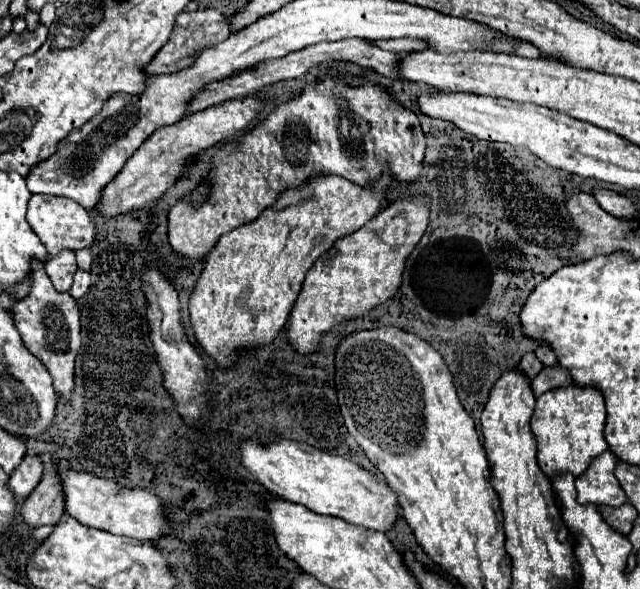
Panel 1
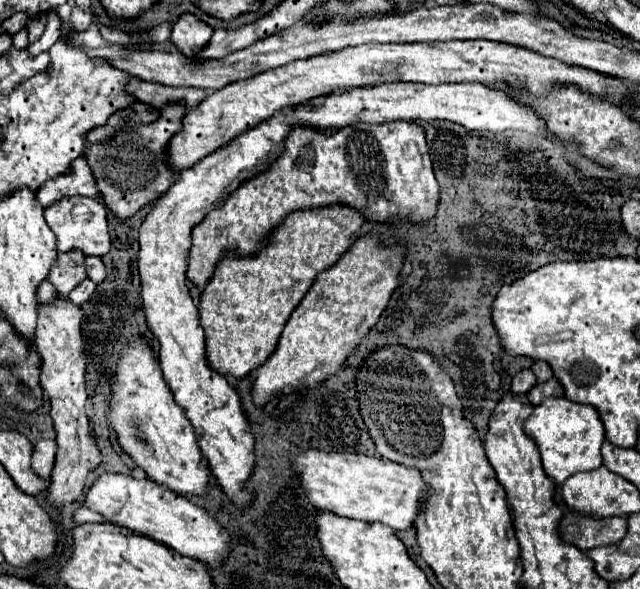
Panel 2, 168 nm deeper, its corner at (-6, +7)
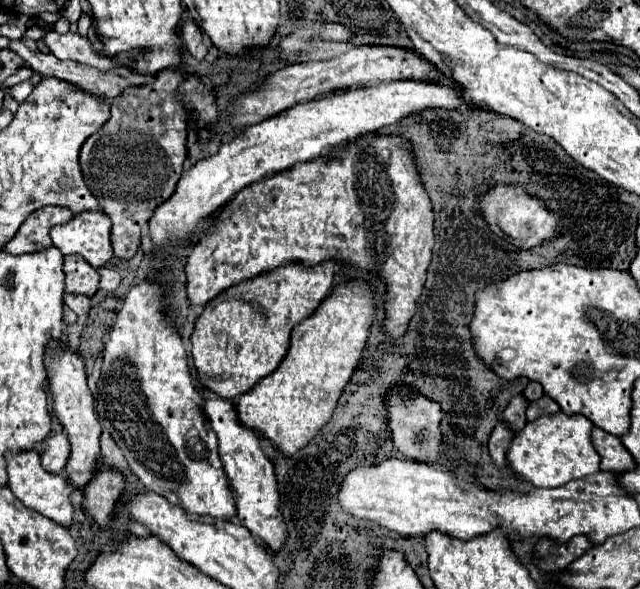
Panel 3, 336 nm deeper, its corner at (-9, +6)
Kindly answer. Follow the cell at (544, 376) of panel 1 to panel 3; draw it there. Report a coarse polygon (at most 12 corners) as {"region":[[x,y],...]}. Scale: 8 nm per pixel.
{"region":[[548,395],[528,405],[528,421],[558,413],[560,405]]}

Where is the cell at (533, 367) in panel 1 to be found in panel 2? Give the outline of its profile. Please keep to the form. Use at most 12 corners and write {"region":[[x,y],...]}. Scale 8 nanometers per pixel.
{"region":[[529,370],[519,372],[511,382],[511,394],[527,394],[535,386]]}

